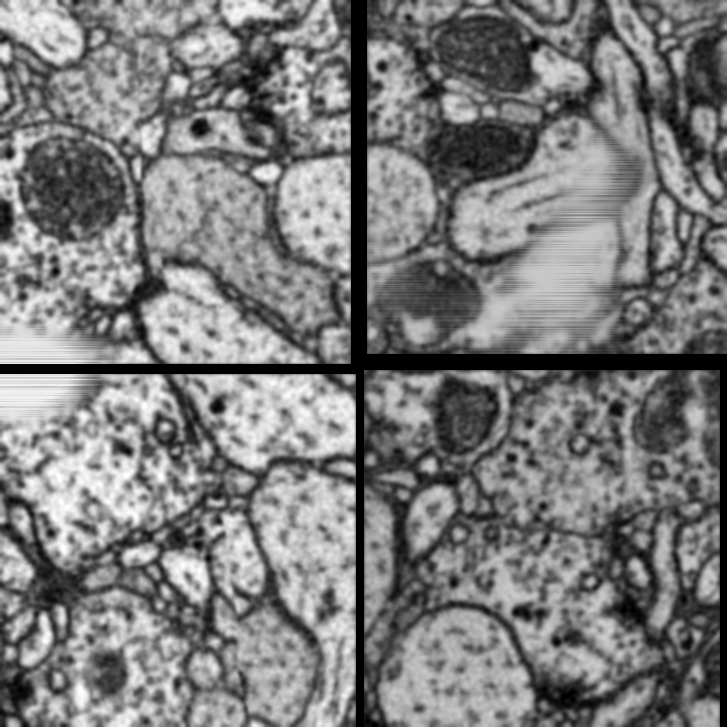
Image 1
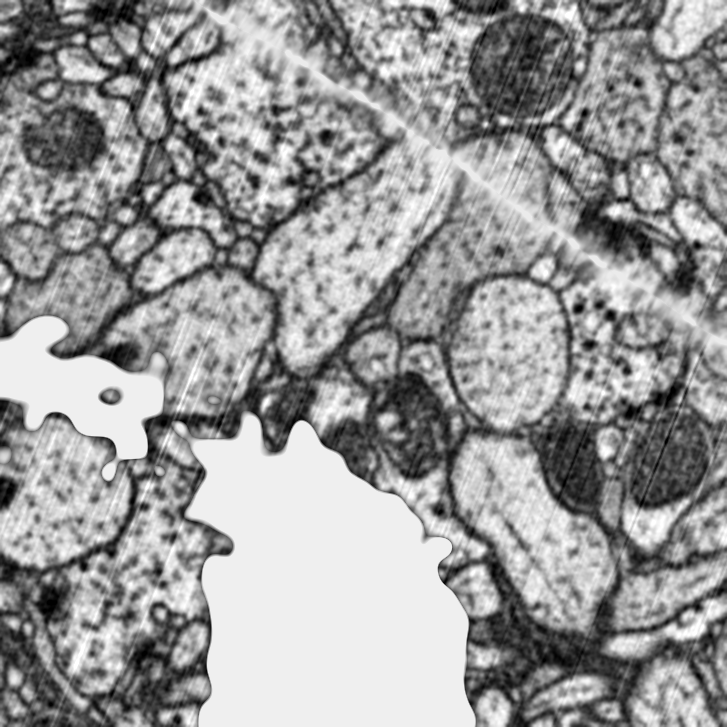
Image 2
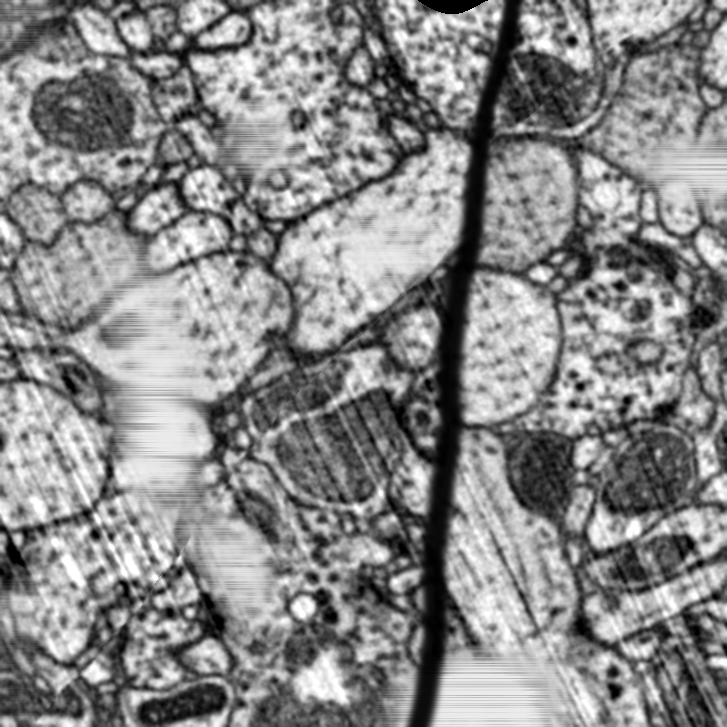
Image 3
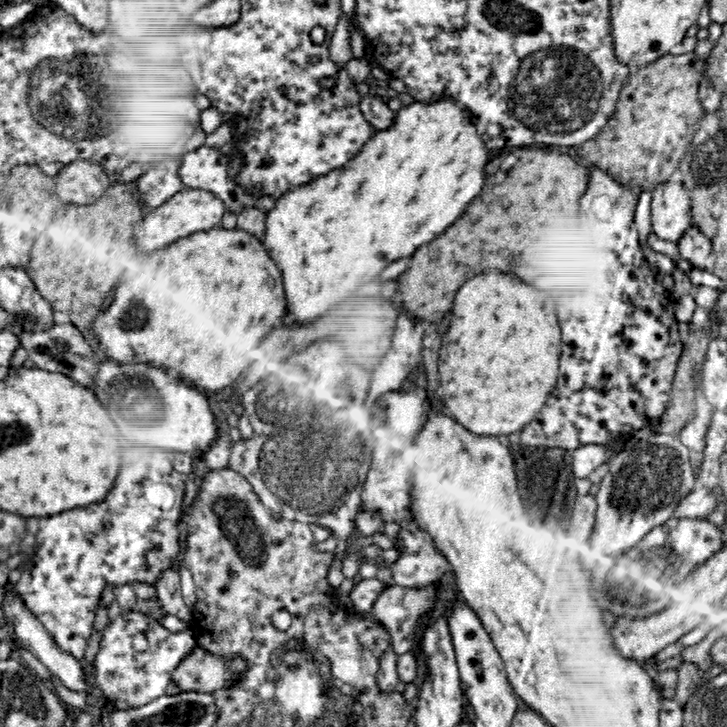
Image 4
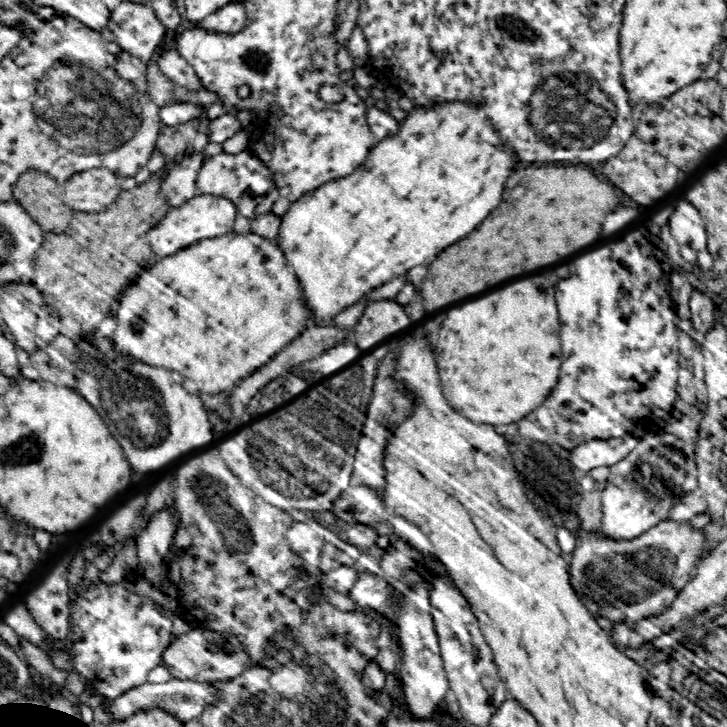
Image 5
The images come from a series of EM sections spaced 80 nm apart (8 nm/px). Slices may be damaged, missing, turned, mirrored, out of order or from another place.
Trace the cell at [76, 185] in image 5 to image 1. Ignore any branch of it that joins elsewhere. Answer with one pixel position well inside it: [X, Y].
[204, 668]

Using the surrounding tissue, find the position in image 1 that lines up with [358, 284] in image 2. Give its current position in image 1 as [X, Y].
[265, 357]

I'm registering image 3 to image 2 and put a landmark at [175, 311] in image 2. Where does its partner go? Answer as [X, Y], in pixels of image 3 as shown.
[179, 297]

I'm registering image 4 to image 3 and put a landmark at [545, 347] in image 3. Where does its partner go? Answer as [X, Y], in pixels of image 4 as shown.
[546, 358]

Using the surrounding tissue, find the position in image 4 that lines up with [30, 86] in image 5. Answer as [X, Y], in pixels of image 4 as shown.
[20, 78]

